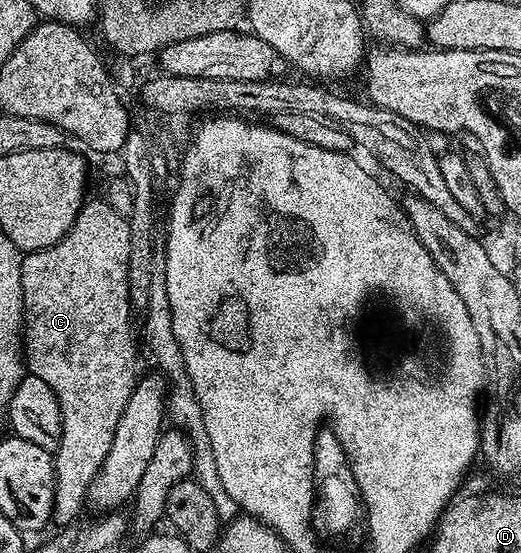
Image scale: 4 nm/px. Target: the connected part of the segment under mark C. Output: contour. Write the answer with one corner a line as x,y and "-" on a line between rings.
93,200
86,201
85,205
81,208
81,215
75,220
75,224
69,229
63,236
63,240
59,240
51,248
43,248
42,250
28,251
21,259
21,287
23,288
23,304
25,305
25,320
23,323
23,361
27,367
28,373
39,376
39,380
43,380
47,383
47,388
51,388
51,392
55,392
55,400
59,400
59,408
61,409
61,423
63,424
63,432
61,433
61,439
57,445
57,449
53,454
53,471
57,473
57,479
55,480
55,496
53,497
53,517
54,523
58,522
59,525
65,526
68,522
76,520
80,514
81,509
87,506
87,499
89,497
89,489
91,488
91,480
95,480
95,472
99,472
99,468
103,464
103,460
107,460
107,452
111,452
111,440
115,440
115,428
119,428
119,416
123,416
123,408
127,408
127,400
131,400
131,392
137,386
137,380
139,377
139,371
137,371
137,346
139,350
139,342
133,339
133,317
135,317
135,311
132,304
129,302
129,261
131,260
131,232
129,231
128,217
121,215
111,206
106,200
100,200
100,202
93,202

